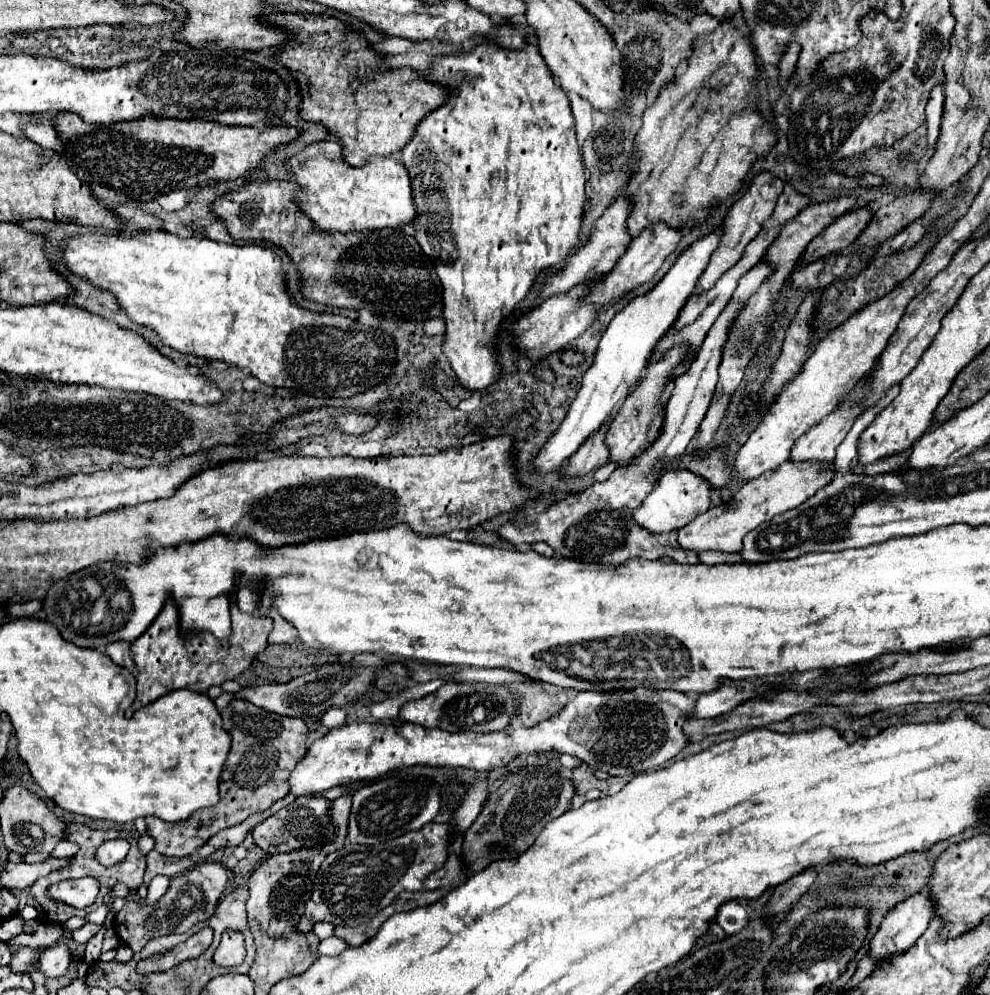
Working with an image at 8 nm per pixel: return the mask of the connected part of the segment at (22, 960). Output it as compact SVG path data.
M21 947L21 949L17 949L17 951L13 953L13 963L11 963L9 967L11 967L13 971L27 973L27 967L29 967L31 959L33 959L33 949L29 949L29 947Z

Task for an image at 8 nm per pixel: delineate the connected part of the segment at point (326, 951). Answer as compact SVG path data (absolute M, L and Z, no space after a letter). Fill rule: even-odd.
M333 935L333 937L321 941L319 953L321 953L321 955L339 955L339 953L343 953L343 949L347 949L347 947L349 947L347 941L343 941L341 937Z

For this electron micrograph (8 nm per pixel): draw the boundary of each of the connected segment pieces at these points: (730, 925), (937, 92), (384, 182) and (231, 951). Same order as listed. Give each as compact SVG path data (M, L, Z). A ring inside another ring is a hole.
M727 901L719 907L719 913L715 917L715 923L727 933L733 935L737 931L741 931L741 927L745 927L747 919L751 917L749 907L745 907L739 901Z
M935 87L933 95L927 105L927 143L935 147L939 139L939 129L941 129L941 117L943 117L943 87Z
M327 139L307 145L291 163L287 163L287 169L297 175L297 185L301 187L301 193L297 195L299 207L325 231L349 233L385 227L397 229L411 225L417 217L411 175L395 157L373 159L373 163L365 163L365 167L353 167L345 161L341 145Z
M225 931L223 943L217 949L217 957L213 959L217 965L241 965L245 957L245 945L237 931Z

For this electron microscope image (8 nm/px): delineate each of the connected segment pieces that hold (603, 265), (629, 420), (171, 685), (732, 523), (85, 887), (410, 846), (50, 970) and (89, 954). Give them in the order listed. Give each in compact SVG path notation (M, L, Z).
M619 195L619 197L607 207L607 211L605 211L605 213L601 215L601 219L597 221L597 227L595 227L595 231L593 231L593 235L591 235L591 239L589 239L589 245L577 249L577 253L569 259L569 263L565 265L565 269L563 269L559 275L555 275L555 277L551 277L551 279L547 281L547 285L545 285L545 289L543 289L543 299L547 299L549 295L555 295L555 293L565 293L565 291L569 291L575 283L581 283L581 281L585 281L585 279L593 279L593 277L597 277L597 275L609 273L609 271L615 267L617 259L621 259L621 255L627 251L627 247L629 247L629 243L631 243L631 239L633 239L633 237L629 235L629 229L627 229L627 219L629 219L629 215L631 215L631 209L633 209L633 203L631 203L631 199L625 197L625 195Z
M685 345L671 347L669 351L665 351L661 361L649 365L649 371L645 371L641 383L629 393L629 397L625 399L625 403L619 407L617 415L609 423L609 429L605 433L605 445L609 447L609 461L627 465L629 461L637 459L647 447L651 447L657 441L663 429L663 421L665 421L663 413L669 401L669 383L671 383L675 367L681 365L685 355L687 355Z
M169 601L161 615L151 623L149 631L145 631L141 639L131 645L131 651L135 655L133 661L139 671L137 697L125 711L125 715L131 717L137 709L157 701L173 689L191 689L205 693L209 687L223 685L225 681L237 679L241 673L245 673L251 667L255 655L267 647L267 635L273 627L273 621L259 613L241 613L235 605L231 609L231 621L233 633L227 641L219 641L209 633L185 635L185 639L181 639L181 629L177 627L177 607L173 607L173 603Z
M785 461L779 471L761 475L761 479L753 479L753 483L743 485L727 503L707 509L703 515L697 515L689 525L677 531L677 541L681 549L703 553L709 549L737 553L741 549L741 539L753 531L757 525L771 521L775 515L785 513L805 499L809 499L817 489L825 487L833 477L833 465L813 465L813 463L791 463Z
M93 877L67 879L67 881L59 881L49 887L49 895L53 899L59 899L77 909L85 909L93 905L97 893L99 893L99 881Z
M429 823L421 831L401 835L381 845L363 847L345 843L323 861L319 875L313 881L313 895L305 905L305 915L299 919L299 927L303 931L311 931L317 921L355 927L373 919L373 915L385 909L401 891L419 891L423 887L423 879L445 865L451 847L449 841L449 823Z
M59 943L59 945L43 949L43 953L39 957L39 969L47 977L63 977L63 975L67 975L71 961L73 961L71 949L65 943Z
M107 925L107 927L101 927L101 931L87 943L87 951L85 951L85 961L89 961L89 963L95 963L97 959L99 959L99 955L101 955L101 945L103 945L103 935L109 931L111 927Z

